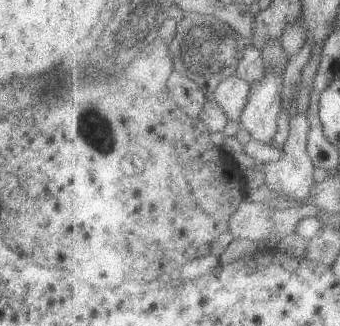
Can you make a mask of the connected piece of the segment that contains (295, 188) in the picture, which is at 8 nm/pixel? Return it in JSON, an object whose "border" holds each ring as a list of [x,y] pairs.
{"border":[[[292,112],[291,131],[288,142],[284,146],[284,157],[275,162],[267,162],[257,167],[261,172],[266,174],[266,185],[271,190],[276,190],[279,194],[286,194],[292,198],[294,203],[303,202],[313,198],[314,190],[316,189],[317,167],[309,154],[309,141],[312,124],[308,113]]]}

